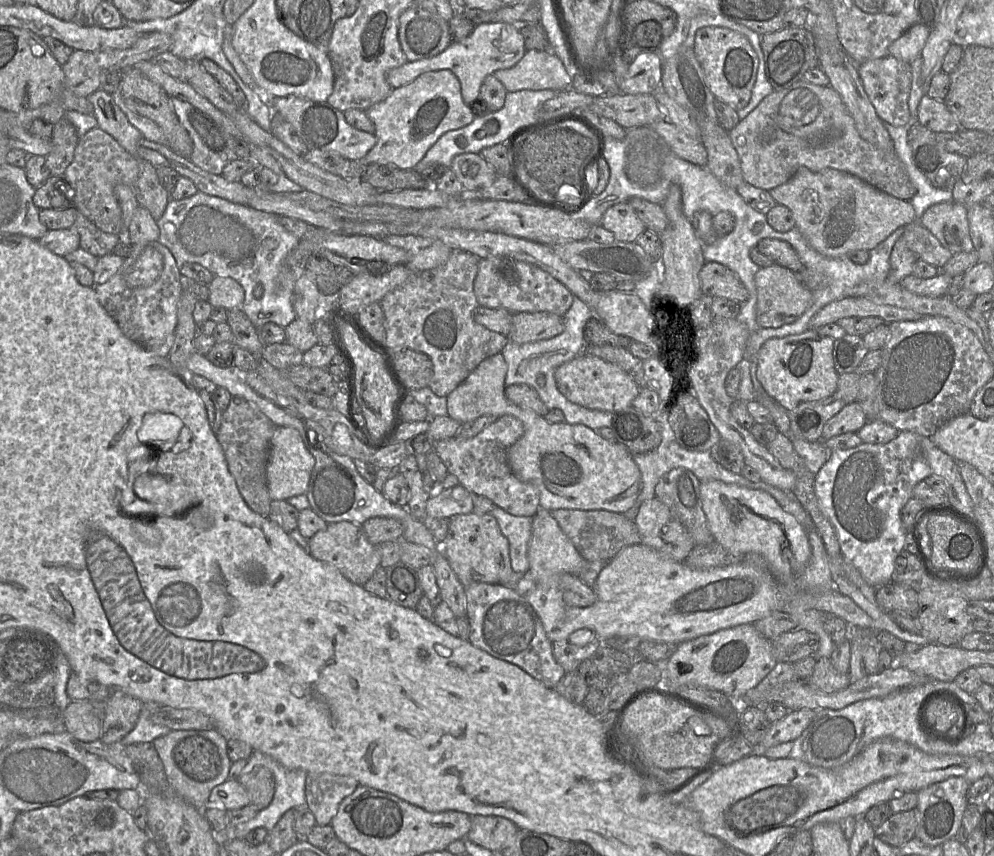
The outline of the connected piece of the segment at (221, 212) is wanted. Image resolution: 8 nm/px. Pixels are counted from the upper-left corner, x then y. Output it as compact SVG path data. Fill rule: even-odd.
M198 191L195 195L182 200L170 199L163 216L157 221L160 230L158 241L169 249L179 268L185 263L197 263L215 276L236 280L245 292L241 311L258 330L259 335L259 329L268 322L286 328L297 318L293 307L293 293L299 272L285 272L284 262L300 239L279 222L279 216L284 215L256 210L247 205L236 204ZM257 284L263 286L263 295L259 299L253 293Z

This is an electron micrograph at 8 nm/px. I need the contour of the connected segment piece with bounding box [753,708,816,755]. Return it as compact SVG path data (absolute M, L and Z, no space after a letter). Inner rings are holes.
M806 708L790 711L785 717L771 724L762 741L753 746L753 754L763 754L773 746L793 742L809 726L816 716L816 711Z

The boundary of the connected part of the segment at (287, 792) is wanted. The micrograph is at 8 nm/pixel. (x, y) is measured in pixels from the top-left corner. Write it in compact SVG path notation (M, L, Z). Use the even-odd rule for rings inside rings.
M253 750L246 760L248 760L248 767L263 766L273 773L275 792L271 803L260 810L253 819L230 828L230 835L237 839L244 839L256 828L270 831L289 809L306 808L306 771L288 769L268 754L258 750Z

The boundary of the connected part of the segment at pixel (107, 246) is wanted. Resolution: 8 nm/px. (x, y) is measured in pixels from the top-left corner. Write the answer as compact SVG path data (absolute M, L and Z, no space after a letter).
M78 211L72 227L80 236L80 248L96 257L112 254L120 242L120 236L99 230L91 221Z

